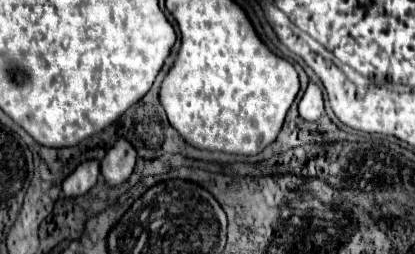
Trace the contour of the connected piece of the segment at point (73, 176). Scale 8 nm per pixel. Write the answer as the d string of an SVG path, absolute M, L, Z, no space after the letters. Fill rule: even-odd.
M98 161L82 163L74 173L70 173L70 175L64 179L64 183L62 183L64 195L66 195L66 197L80 197L80 195L88 193L88 191L96 185L98 175L100 175L100 165L98 165Z

